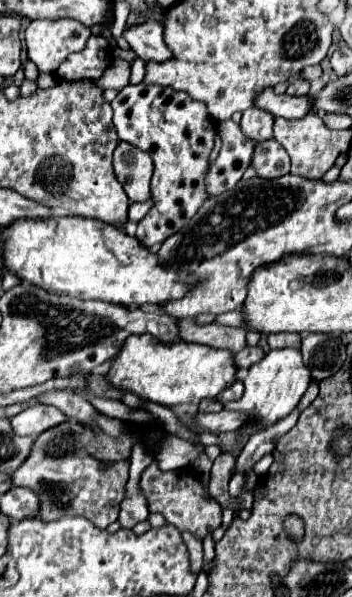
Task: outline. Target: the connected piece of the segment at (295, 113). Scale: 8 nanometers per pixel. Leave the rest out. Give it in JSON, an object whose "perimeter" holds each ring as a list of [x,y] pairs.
{"perimeter":[[[264,89],[256,95],[256,107],[270,111],[274,117],[284,119],[300,119],[310,113],[308,97],[292,97],[292,95],[276,95],[274,89]]]}

